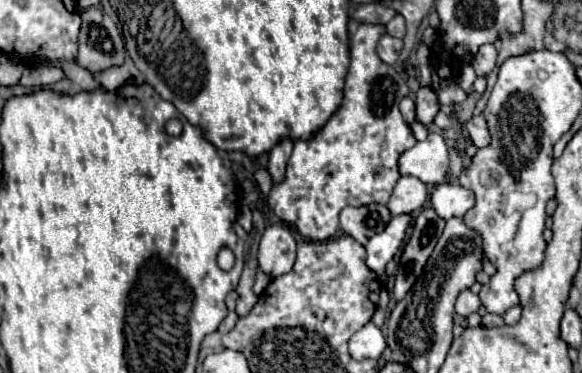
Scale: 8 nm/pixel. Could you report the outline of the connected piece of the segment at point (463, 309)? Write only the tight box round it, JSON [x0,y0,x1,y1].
[456,290,480,316]

